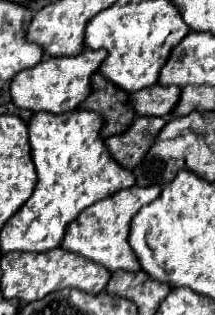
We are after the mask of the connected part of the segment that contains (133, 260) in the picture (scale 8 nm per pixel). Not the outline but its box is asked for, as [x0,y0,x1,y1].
[61,184,161,272]

